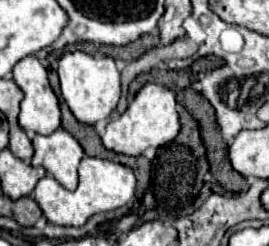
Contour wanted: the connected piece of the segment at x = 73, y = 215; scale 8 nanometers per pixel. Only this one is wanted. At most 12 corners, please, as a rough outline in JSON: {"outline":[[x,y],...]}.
{"outline":[[85,156],[77,190],[45,176],[33,194],[55,226],[125,206],[135,174]]}

